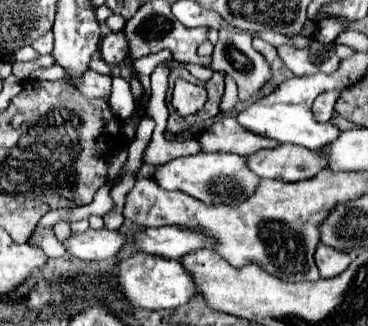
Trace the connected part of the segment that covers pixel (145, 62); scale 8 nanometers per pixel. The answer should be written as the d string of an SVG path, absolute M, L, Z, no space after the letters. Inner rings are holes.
M162 50L162 52L158 52L158 54L148 54L148 56L142 56L142 58L134 60L134 66L136 66L136 70L140 70L138 74L140 74L140 78L144 80L142 84L144 84L144 88L146 88L146 94L150 92L150 74L152 74L154 66L158 66L160 62L170 60L170 58L172 58L172 54L170 54L168 50Z

